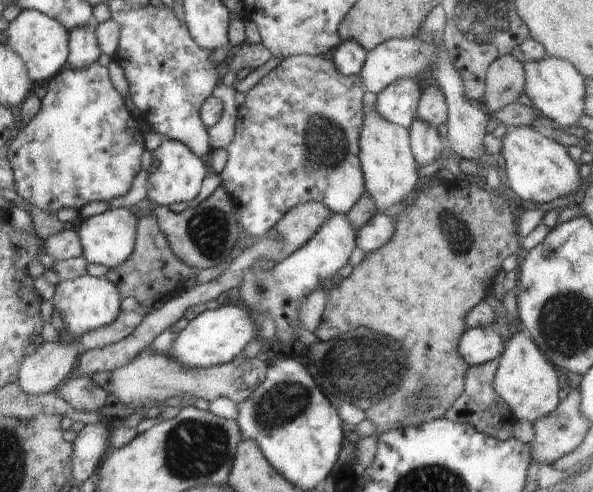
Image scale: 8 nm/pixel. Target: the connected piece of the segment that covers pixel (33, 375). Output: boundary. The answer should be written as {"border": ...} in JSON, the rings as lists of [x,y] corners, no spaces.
{"border":[[[36,341],[33,354],[25,355],[18,370],[17,384],[24,393],[38,395],[55,392],[75,368],[77,356],[83,352],[77,341]]]}

